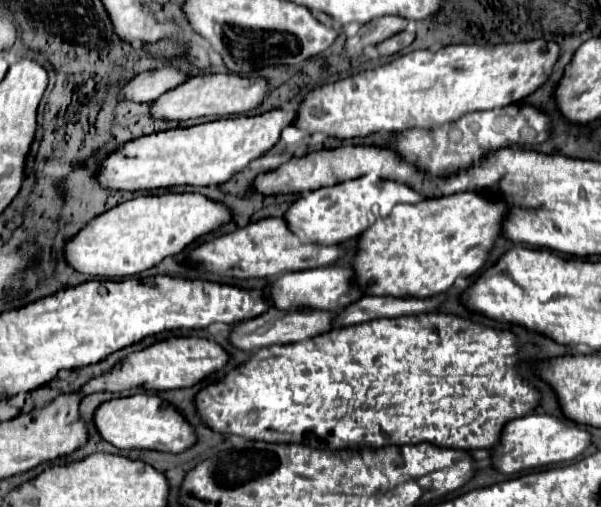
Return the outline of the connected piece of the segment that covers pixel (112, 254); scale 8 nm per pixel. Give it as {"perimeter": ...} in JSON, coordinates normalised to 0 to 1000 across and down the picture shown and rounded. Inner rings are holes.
{"perimeter":[[[333,381],[236,385],[206,396],[143,440],[110,475],[106,511],[123,535],[140,542],[220,546],[263,523],[270,511],[306,495],[323,471],[363,452],[383,432],[386,424],[376,404],[349,396]]]}

